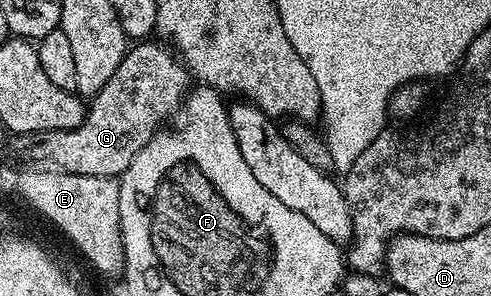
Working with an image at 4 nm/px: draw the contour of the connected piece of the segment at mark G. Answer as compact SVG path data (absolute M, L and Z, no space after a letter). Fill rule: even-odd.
M156 39L141 40L129 48L118 63L118 71L91 98L78 127L17 136L16 149L28 163L53 173L119 178L134 155L165 128L164 120L179 114L190 92L188 81L190 74L183 61L167 44Z

